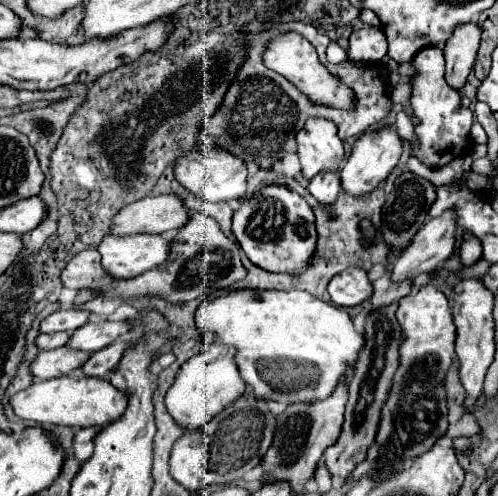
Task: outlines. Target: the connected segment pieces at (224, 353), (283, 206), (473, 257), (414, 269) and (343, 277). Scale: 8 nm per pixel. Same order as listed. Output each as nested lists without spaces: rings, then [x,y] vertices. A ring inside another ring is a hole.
[[[220,342],[202,344],[200,352],[182,364],[172,388],[166,394],[166,408],[184,430],[198,430],[220,410],[240,398],[244,390],[246,384],[236,368],[236,348],[228,348],[228,344]]]
[[[264,186],[252,196],[256,204],[240,204],[232,218],[232,234],[252,264],[268,272],[302,272],[314,254],[316,226],[308,202],[286,186]]]
[[[468,232],[466,240],[464,240],[462,248],[460,248],[460,258],[462,258],[464,264],[474,264],[476,260],[480,260],[480,256],[482,256],[480,240]]]
[[[442,212],[436,218],[430,218],[422,230],[414,236],[412,246],[394,262],[392,280],[414,278],[422,272],[432,272],[440,262],[448,260],[456,244],[456,214]]]
[[[348,268],[332,278],[328,284],[328,294],[336,306],[358,306],[372,298],[372,282],[368,280],[366,270]]]

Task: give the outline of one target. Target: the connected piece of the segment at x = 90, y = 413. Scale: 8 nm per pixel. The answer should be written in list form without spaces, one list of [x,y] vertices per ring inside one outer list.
[[[78,374],[78,376],[62,376],[62,378],[36,382],[30,388],[12,396],[10,404],[14,412],[24,420],[32,420],[38,424],[62,424],[72,428],[86,428],[86,426],[102,426],[118,420],[128,408],[128,394],[114,388],[104,378]]]

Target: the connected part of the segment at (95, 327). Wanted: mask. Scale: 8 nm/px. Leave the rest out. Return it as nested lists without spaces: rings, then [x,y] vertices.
[[[100,320],[100,322],[88,322],[82,328],[74,330],[68,346],[76,350],[86,350],[86,352],[96,352],[102,350],[104,346],[112,344],[112,340],[126,336],[132,330],[130,322],[110,322],[110,320]]]

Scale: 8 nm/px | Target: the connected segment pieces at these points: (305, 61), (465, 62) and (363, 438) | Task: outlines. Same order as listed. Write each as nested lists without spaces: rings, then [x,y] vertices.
[[[296,32],[278,36],[276,40],[272,40],[264,54],[264,62],[268,68],[276,70],[278,74],[286,76],[292,84],[296,84],[312,102],[320,102],[320,104],[328,104],[328,106],[344,108],[344,110],[350,110],[354,106],[352,90],[328,74],[328,70],[320,64],[314,46]]]
[[[476,22],[462,24],[454,30],[452,38],[444,46],[446,58],[446,84],[460,90],[468,82],[468,74],[474,68],[476,50],[480,42],[480,28]]]
[[[390,304],[380,310],[370,310],[366,314],[366,326],[364,326],[366,344],[356,362],[356,374],[348,382],[348,404],[346,404],[342,434],[338,442],[324,452],[324,462],[330,474],[336,478],[346,480],[352,474],[352,470],[366,460],[368,448],[372,446],[372,440],[376,440],[376,428],[380,426],[380,408],[384,406],[388,388],[392,388],[392,376],[400,366],[398,348],[400,342],[404,340],[400,334],[400,324],[396,320],[396,308],[398,304]]]

